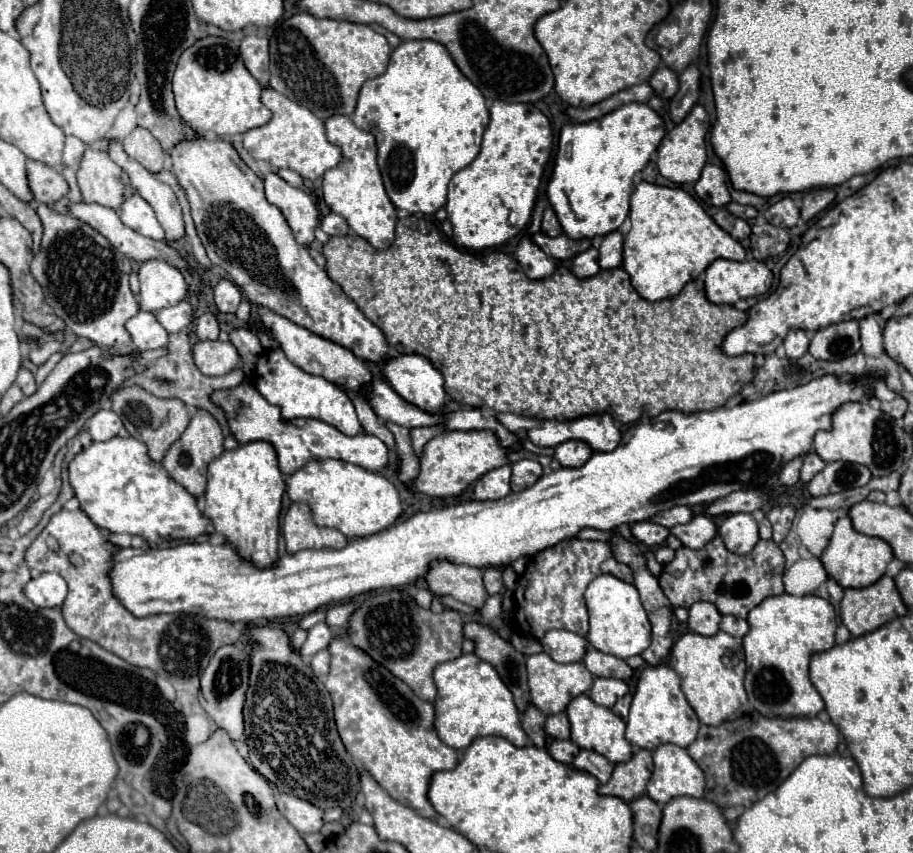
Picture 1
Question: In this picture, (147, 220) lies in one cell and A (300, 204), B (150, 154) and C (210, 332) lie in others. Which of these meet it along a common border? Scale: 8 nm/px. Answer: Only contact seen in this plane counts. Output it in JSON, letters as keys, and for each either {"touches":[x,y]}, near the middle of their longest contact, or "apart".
{"A":"apart","B":"apart","C":"apart"}

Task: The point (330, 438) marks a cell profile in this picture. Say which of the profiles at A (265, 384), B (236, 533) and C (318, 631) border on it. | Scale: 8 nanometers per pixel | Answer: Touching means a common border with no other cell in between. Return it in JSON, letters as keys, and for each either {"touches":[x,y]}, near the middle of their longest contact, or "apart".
{"A":{"touches":[301,417]},"B":{"touches":[273,449]},"C":"apart"}

